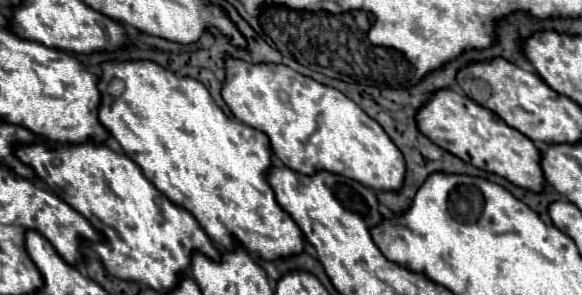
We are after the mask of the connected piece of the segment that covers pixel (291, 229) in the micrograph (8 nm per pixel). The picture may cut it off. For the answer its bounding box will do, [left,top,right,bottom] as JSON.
[98,61,302,261]

